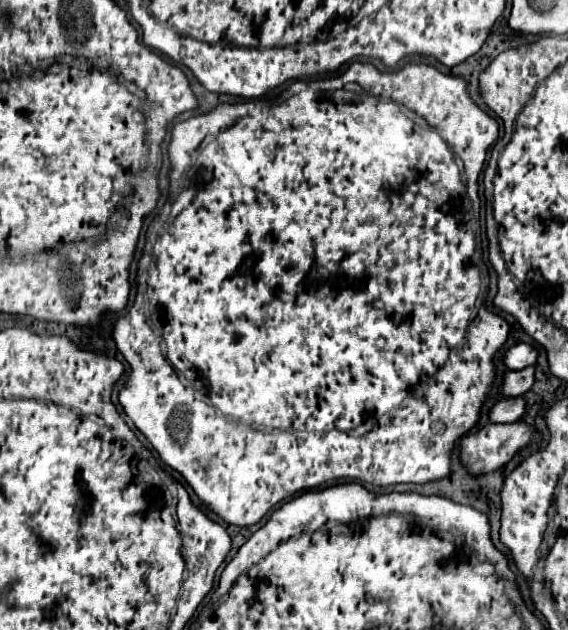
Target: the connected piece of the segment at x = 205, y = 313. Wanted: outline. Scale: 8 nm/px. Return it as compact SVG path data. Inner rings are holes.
M352 63L344 75L350 75L350 81L360 83L364 93L369 95L369 99L362 101L362 109L356 103L354 91L304 89L284 101L260 101L258 109L254 107L254 111L250 111L250 103L220 103L214 111L192 117L188 121L180 121L172 127L172 141L168 147L171 161L169 182L174 186L173 175L177 172L182 172L184 179L180 179L180 193L176 195L170 215L164 227L158 231L152 249L154 261L148 269L148 311L150 321L154 321L154 325L158 325L160 329L168 325L166 329L178 331L178 337L168 345L168 355L163 355L165 353L161 349L161 343L164 335L161 338L150 331L144 309L139 306L140 302L135 302L124 316L117 318L112 329L116 347L122 351L132 369L132 375L118 393L118 401L124 407L126 415L146 435L146 439L158 451L160 459L186 479L186 483L194 489L200 501L220 519L232 525L254 525L276 503L290 499L300 491L316 489L334 479L350 479L358 483L370 483L374 487L386 487L394 483L424 485L450 477L452 451L456 447L456 441L460 441L478 423L480 407L488 399L496 379L494 355L502 349L510 335L510 325L506 323L506 319L502 319L494 311L488 311L486 305L480 305L480 309L476 311L476 321L472 321L474 305L480 295L480 271L478 267L472 267L476 239L472 233L462 229L456 217L458 209L462 211L462 208L480 208L478 175L484 167L488 147L494 145L494 141L498 139L496 119L492 119L472 101L472 97L468 95L468 83L462 77L444 75L428 63L406 63L402 69L390 73L382 73L370 63ZM212 136L214 139L210 139L208 145L198 153L205 138ZM444 139L452 145L454 153L450 151L450 145ZM195 153L198 153L198 157L196 165L192 165L191 157ZM460 157L464 159L468 180L463 173L463 161ZM204 167L210 173L204 175L206 179L202 187L198 187L196 169ZM464 337L464 347L452 350ZM170 363L184 375L194 377L192 383L198 385L202 395L206 395L212 405L196 401L194 391L182 385Z

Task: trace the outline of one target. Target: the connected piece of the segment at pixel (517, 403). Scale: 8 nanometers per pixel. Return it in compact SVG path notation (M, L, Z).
M508 397L498 401L490 411L492 423L514 423L526 413L524 397Z

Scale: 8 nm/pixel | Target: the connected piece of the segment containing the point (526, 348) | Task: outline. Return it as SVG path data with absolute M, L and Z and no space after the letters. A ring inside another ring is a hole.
M518 343L510 351L506 351L506 355L504 355L506 367L516 369L516 371L536 365L536 361L538 361L538 351L528 343Z

